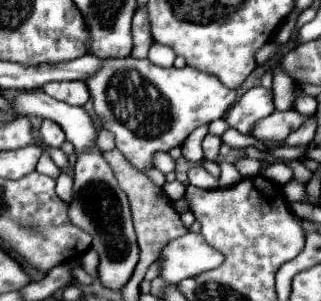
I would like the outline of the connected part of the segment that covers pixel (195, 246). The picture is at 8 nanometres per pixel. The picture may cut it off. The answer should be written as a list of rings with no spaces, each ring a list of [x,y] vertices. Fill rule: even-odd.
[[[188,232],[176,242],[170,242],[162,254],[162,278],[170,284],[178,284],[184,278],[194,278],[206,270],[212,270],[224,262],[224,254],[208,246],[202,234]]]

